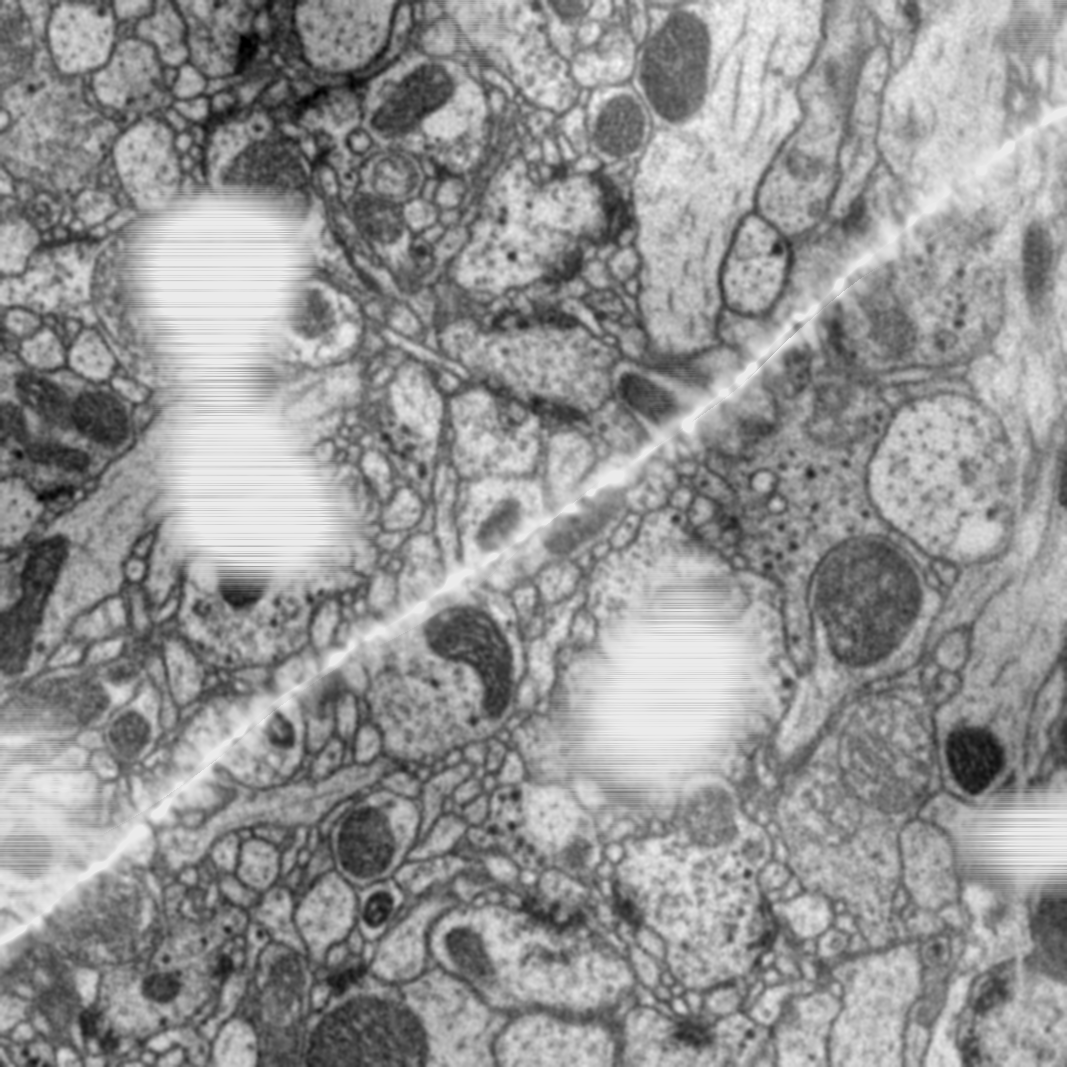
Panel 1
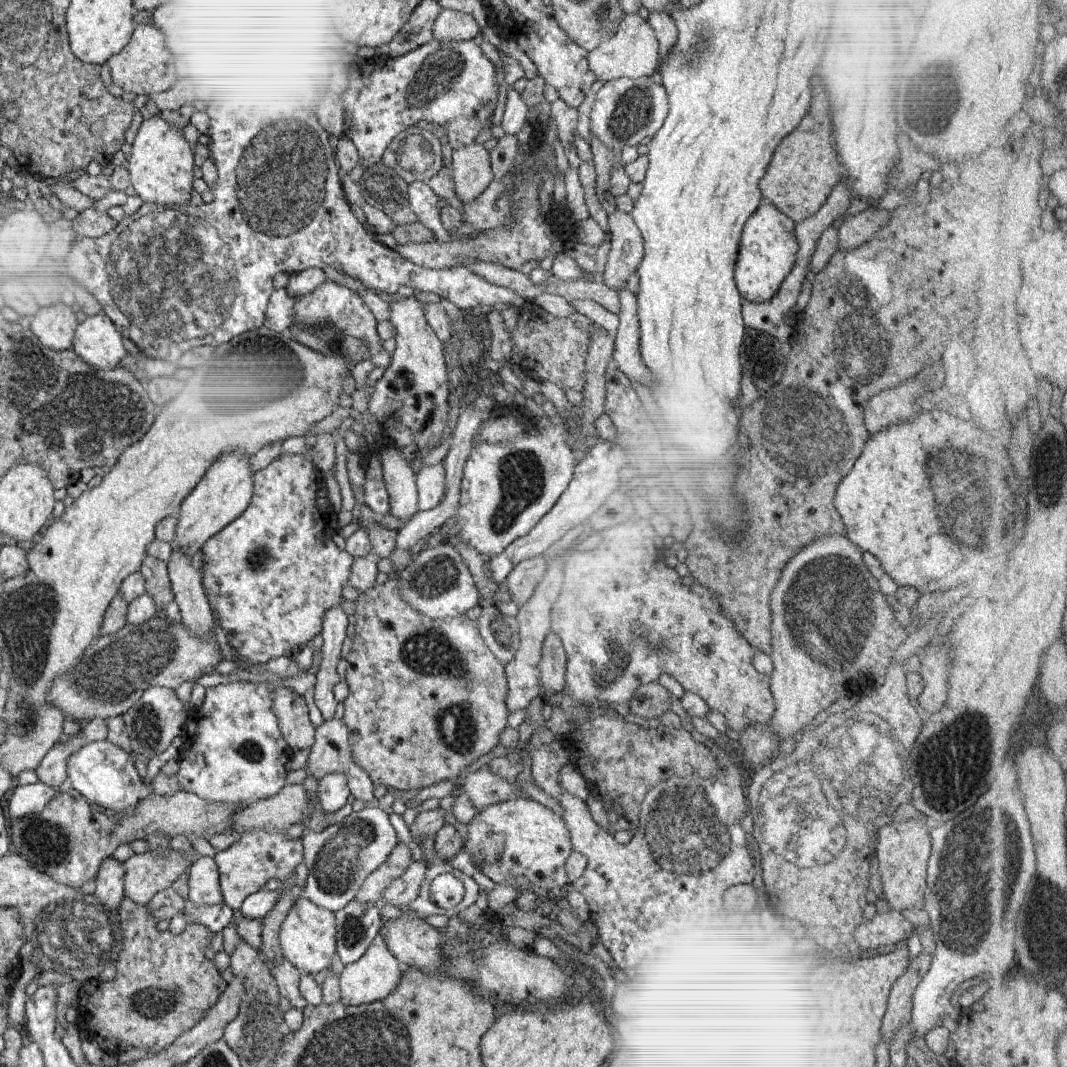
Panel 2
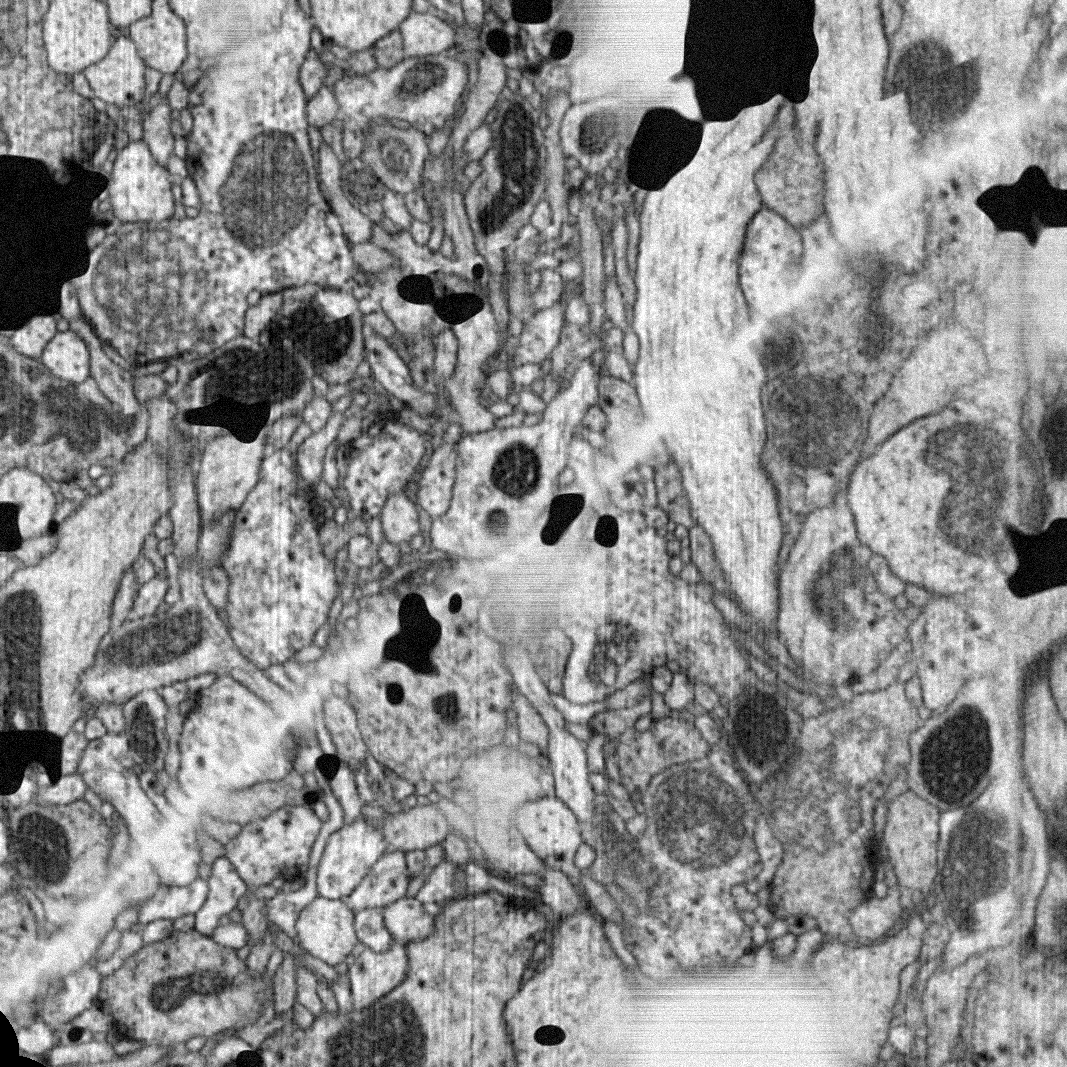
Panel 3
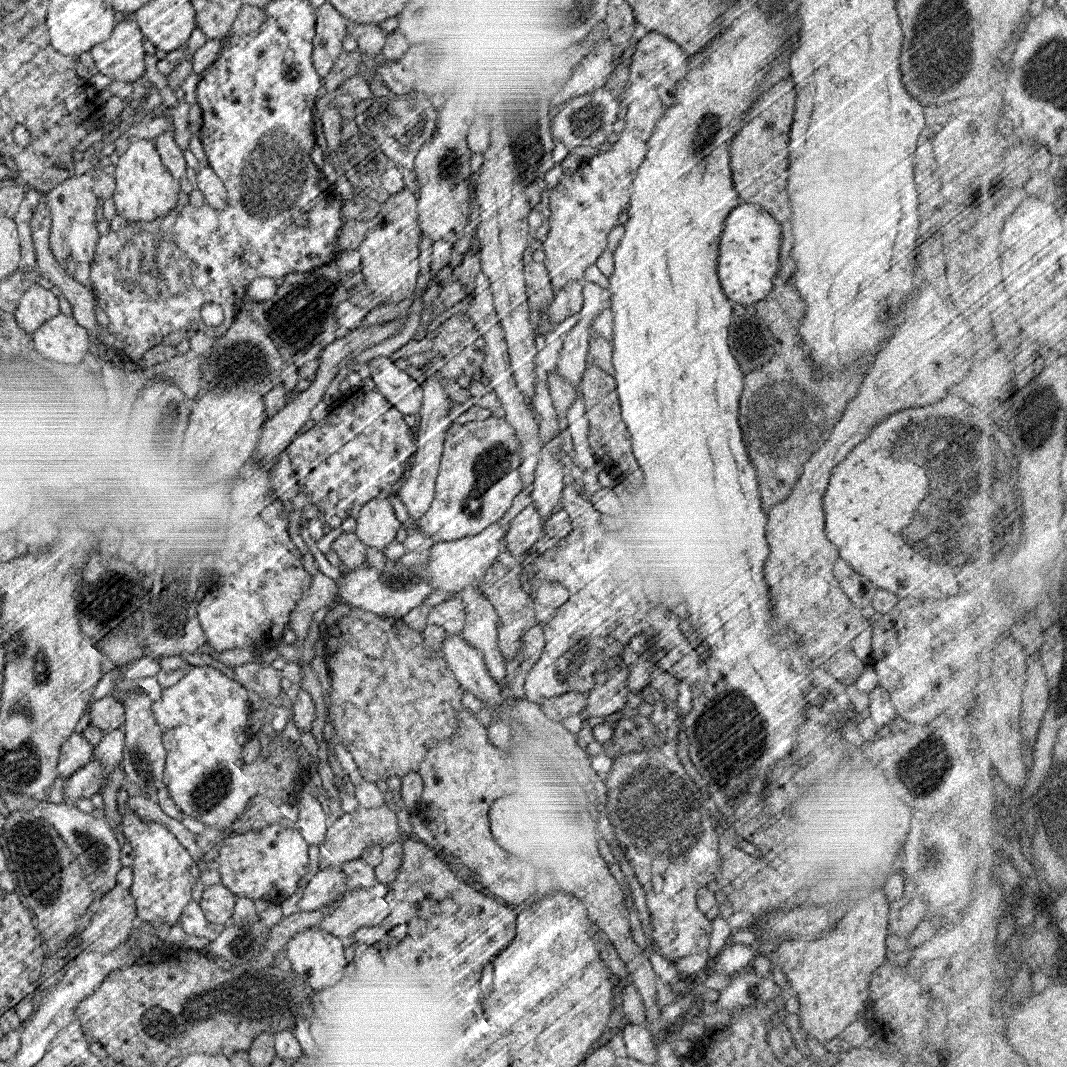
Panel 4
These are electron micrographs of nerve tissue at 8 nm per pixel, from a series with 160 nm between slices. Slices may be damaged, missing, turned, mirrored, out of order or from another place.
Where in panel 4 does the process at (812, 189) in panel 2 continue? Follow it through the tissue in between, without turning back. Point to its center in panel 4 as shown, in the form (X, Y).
(759, 158)

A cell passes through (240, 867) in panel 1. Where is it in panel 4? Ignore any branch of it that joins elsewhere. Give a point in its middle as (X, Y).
(269, 864)

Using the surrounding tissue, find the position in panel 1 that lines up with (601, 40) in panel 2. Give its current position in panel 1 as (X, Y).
(578, 57)

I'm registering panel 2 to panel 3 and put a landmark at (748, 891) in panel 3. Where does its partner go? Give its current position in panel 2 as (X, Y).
(731, 900)

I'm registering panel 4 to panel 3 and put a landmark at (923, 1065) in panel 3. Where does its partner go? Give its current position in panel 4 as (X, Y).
(894, 1064)

